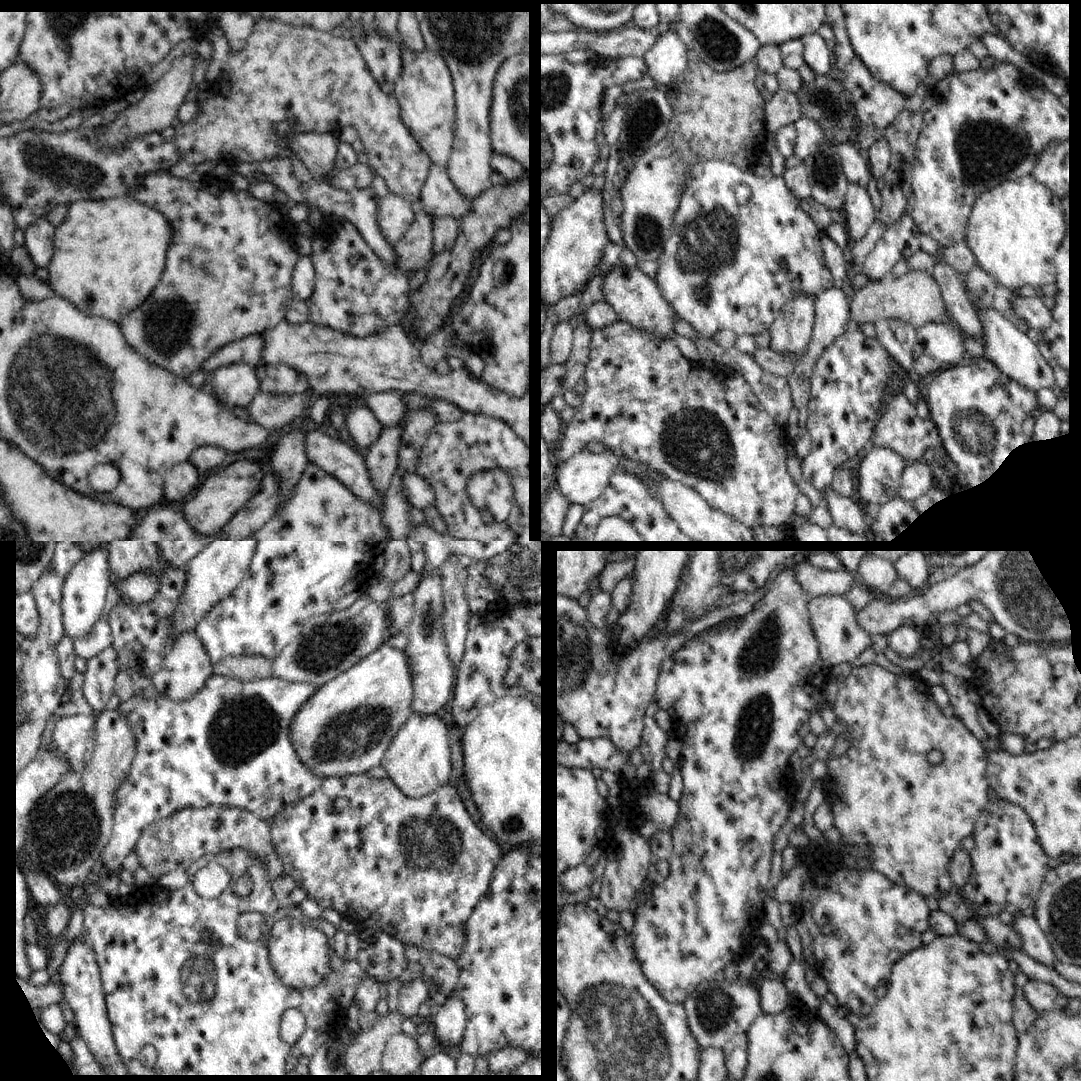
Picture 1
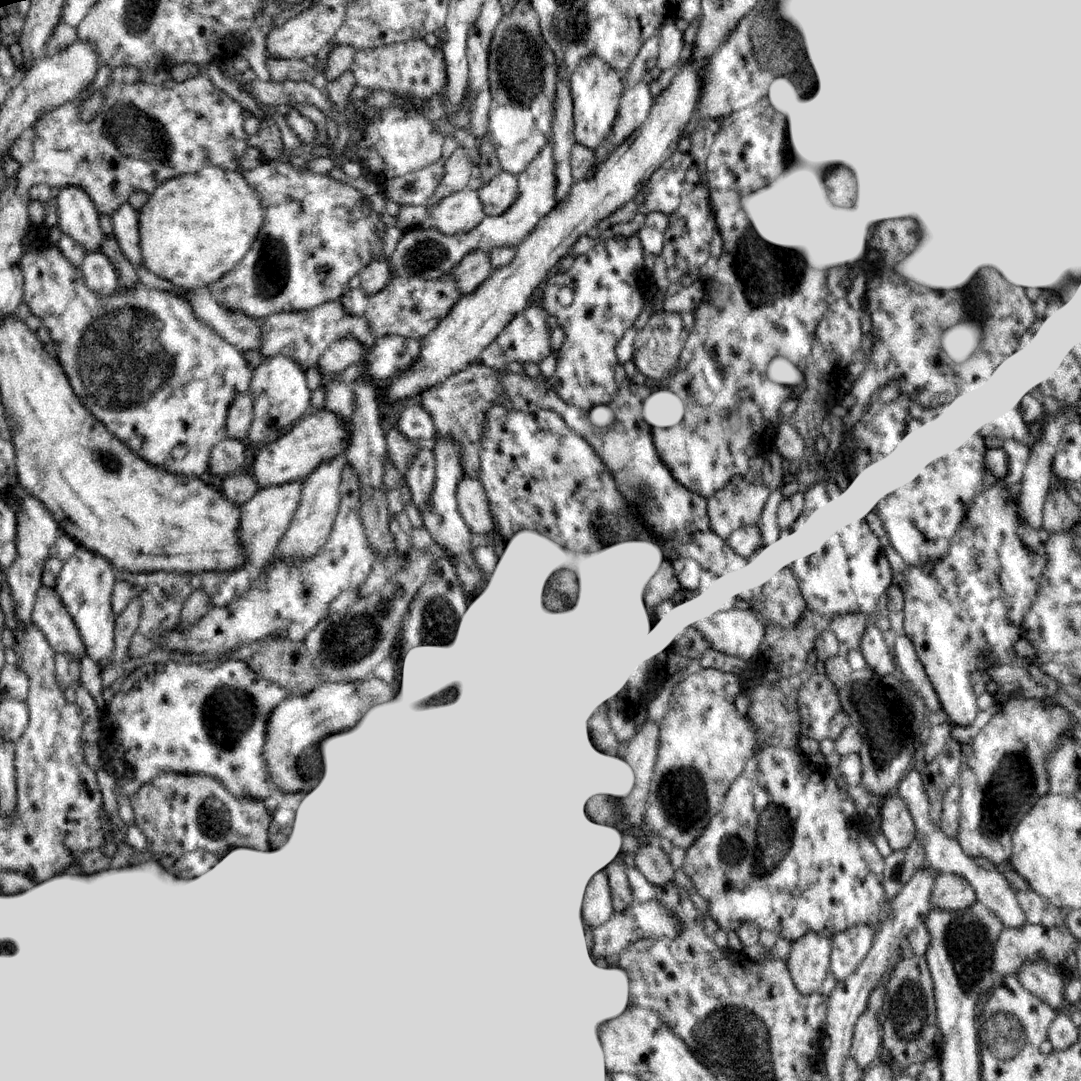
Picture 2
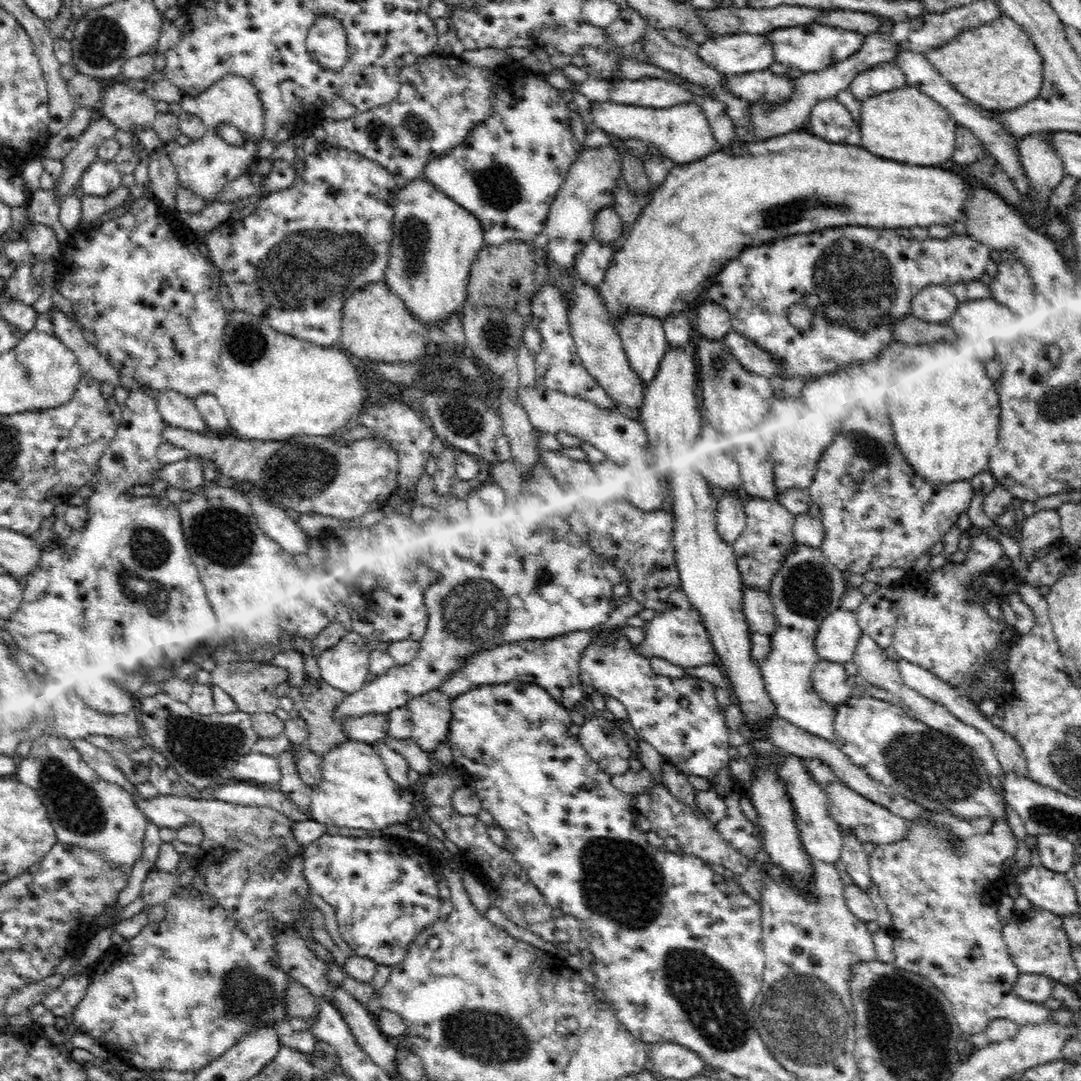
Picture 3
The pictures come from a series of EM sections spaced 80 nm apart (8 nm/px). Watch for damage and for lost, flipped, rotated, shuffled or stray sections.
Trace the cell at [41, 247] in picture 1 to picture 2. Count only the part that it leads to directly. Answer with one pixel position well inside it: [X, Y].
[126, 224]

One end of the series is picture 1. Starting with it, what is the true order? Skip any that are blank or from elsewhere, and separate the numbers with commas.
1, 2, 3

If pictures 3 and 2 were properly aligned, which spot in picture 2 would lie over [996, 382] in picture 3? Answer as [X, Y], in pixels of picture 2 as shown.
[149, 199]

